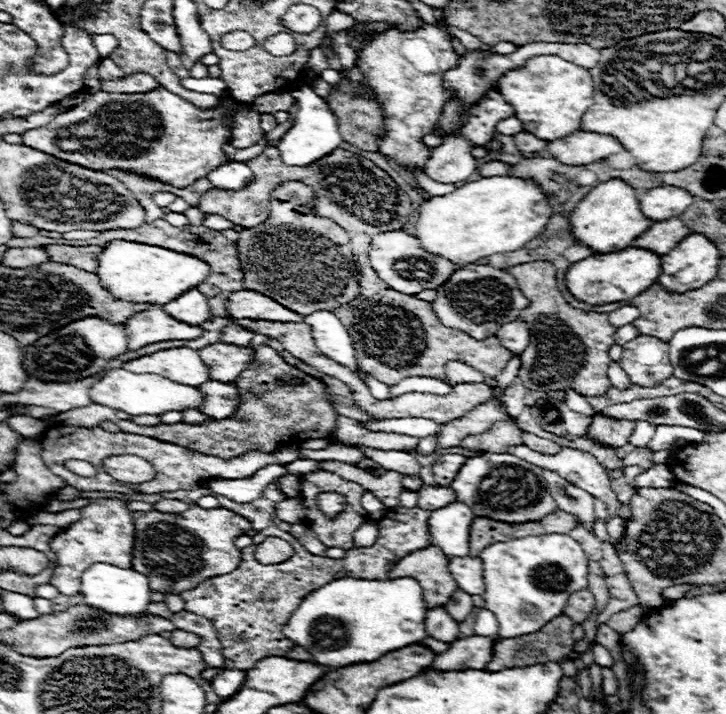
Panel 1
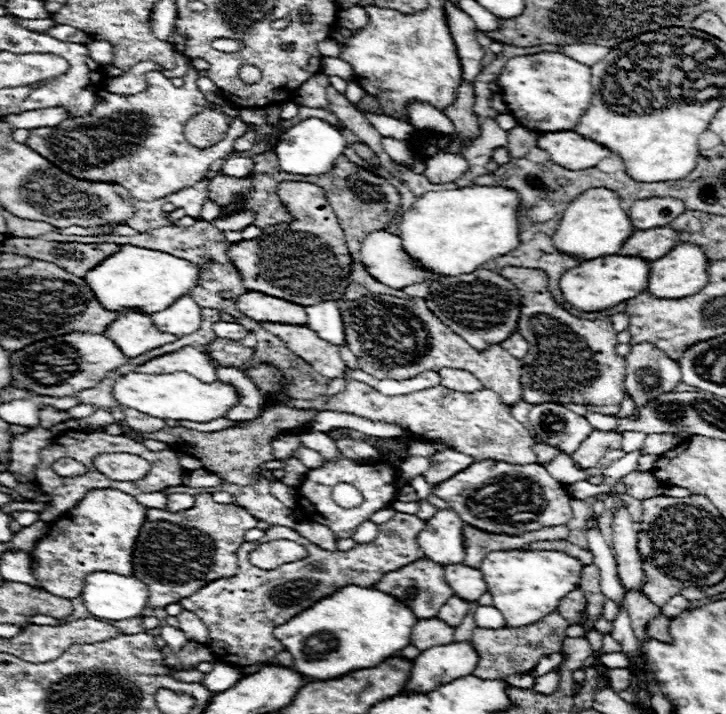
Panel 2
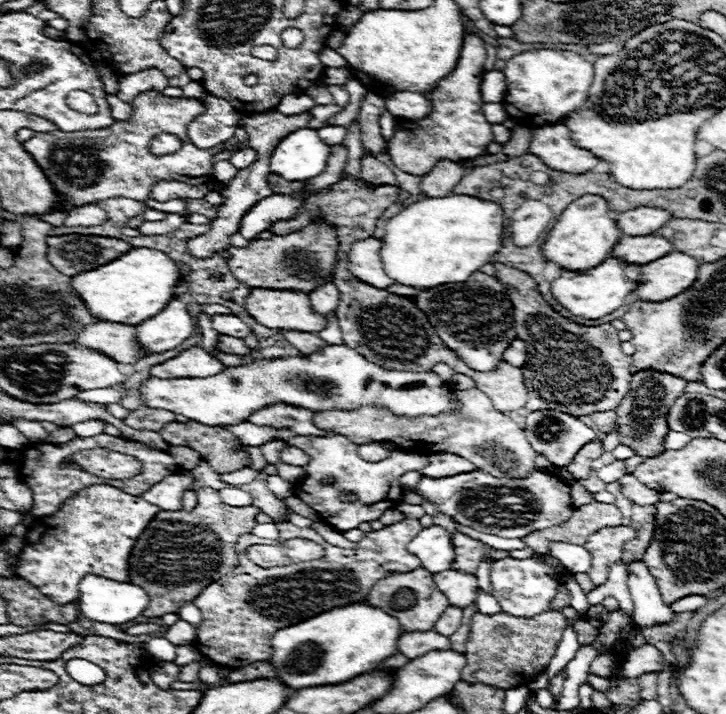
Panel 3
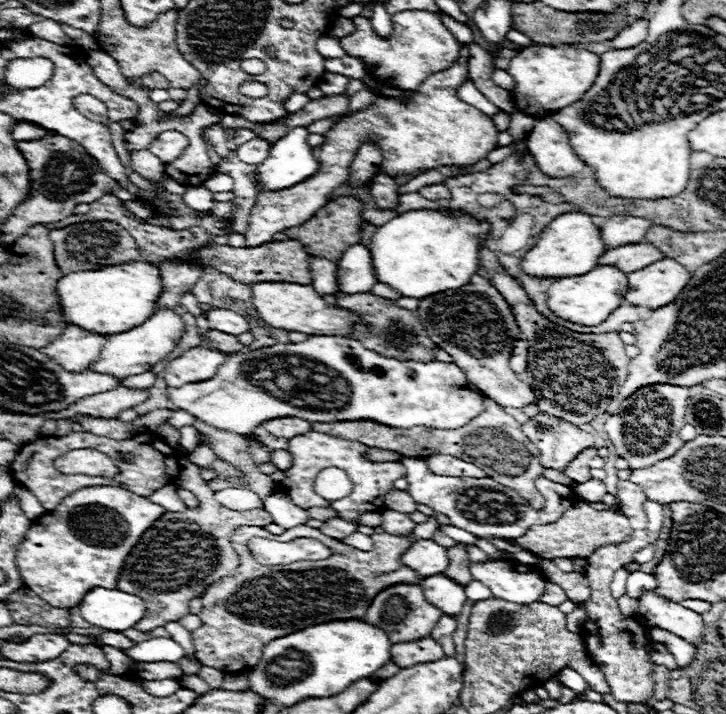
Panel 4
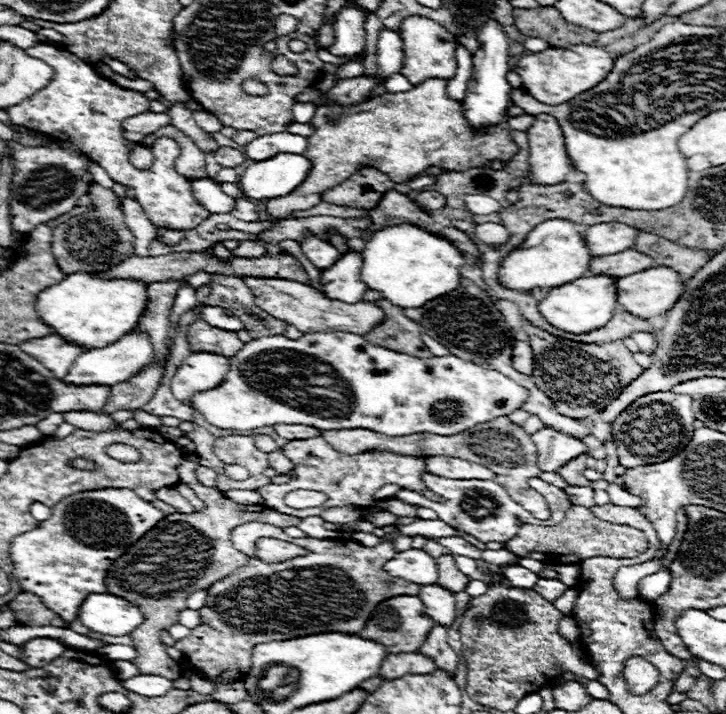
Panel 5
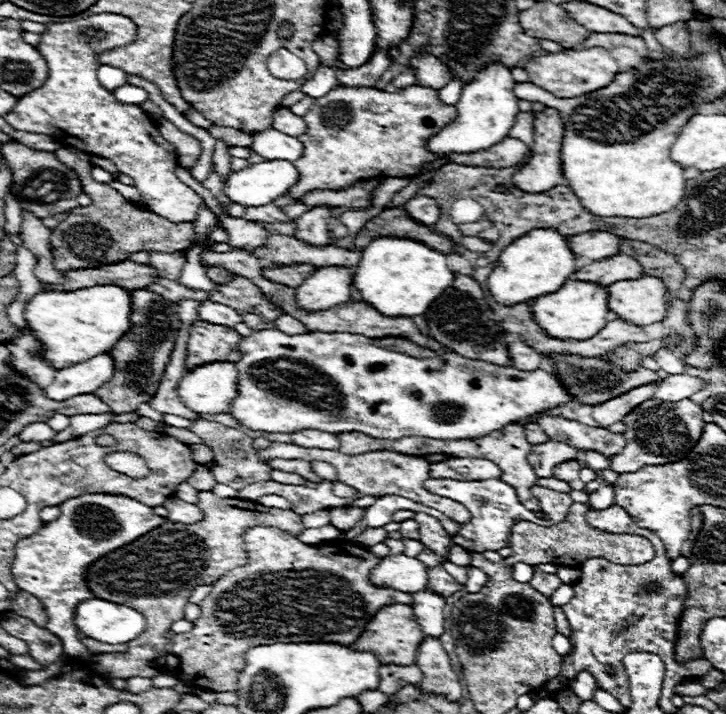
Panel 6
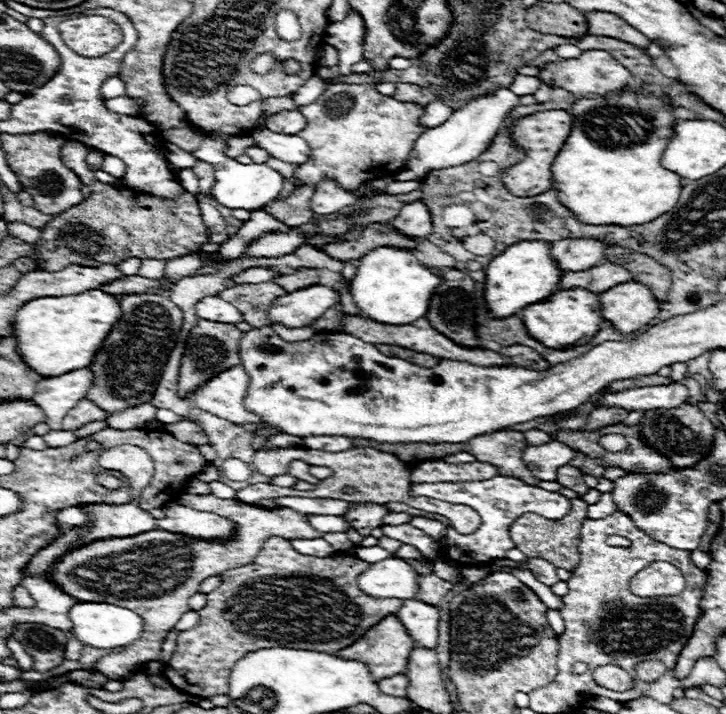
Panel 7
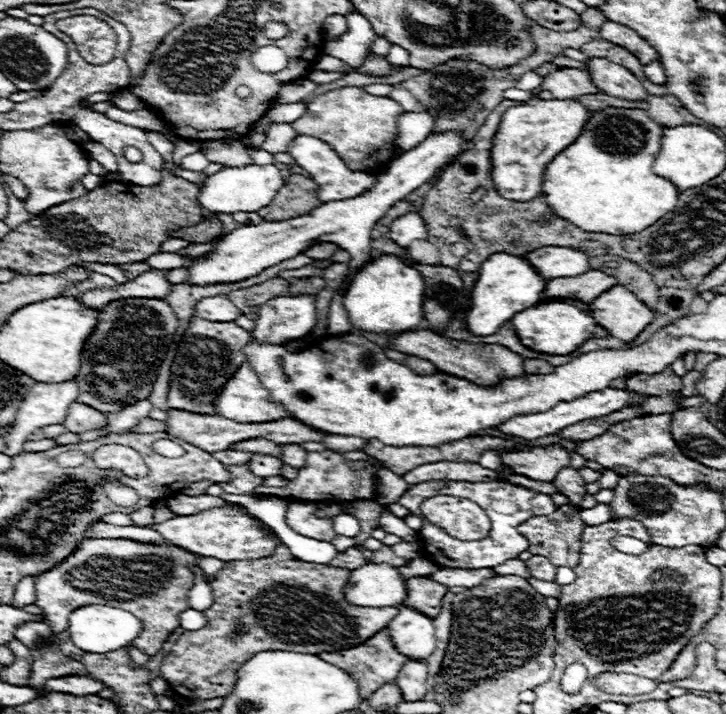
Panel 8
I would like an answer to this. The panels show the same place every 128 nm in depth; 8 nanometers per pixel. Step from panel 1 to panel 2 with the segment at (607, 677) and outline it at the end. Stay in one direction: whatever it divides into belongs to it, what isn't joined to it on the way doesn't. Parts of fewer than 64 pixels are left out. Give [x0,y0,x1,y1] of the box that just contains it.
[608,668,632,692]

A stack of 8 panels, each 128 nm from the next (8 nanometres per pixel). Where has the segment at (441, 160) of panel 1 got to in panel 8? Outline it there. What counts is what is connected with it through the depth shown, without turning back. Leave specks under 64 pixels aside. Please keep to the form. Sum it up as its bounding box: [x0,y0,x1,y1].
[388,214,426,248]

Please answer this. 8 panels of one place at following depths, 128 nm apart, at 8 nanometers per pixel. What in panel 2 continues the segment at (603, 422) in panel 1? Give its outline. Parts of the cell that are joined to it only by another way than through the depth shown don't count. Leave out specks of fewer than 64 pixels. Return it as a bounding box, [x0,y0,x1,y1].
[572,430,622,468]

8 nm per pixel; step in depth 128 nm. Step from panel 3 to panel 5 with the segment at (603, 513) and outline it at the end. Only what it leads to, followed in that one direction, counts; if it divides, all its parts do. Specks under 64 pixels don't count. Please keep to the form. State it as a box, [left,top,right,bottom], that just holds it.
[506,506,648,564]

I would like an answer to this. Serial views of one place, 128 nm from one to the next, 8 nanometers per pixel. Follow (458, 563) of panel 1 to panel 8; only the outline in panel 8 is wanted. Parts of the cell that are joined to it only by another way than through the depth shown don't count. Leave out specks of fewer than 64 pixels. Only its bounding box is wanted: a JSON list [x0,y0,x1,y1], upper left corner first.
[386,608,436,660]

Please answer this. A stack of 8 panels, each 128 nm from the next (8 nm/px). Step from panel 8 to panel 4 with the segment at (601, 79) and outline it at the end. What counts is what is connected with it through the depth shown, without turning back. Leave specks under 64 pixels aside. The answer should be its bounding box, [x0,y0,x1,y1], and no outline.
[508,44,600,116]

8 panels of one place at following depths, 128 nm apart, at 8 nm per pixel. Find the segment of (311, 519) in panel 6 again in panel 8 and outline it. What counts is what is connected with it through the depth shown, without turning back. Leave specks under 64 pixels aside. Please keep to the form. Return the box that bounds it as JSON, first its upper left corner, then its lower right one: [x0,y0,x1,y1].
[334,514,360,538]

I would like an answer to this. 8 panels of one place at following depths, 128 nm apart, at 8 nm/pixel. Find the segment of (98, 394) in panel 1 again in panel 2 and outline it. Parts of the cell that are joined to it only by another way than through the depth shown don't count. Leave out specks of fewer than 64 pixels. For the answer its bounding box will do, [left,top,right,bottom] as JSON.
[114,374,240,422]

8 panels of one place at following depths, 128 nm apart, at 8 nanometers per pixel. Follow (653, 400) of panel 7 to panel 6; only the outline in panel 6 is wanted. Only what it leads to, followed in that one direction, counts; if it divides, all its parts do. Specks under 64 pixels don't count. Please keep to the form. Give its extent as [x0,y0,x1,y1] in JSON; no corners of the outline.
[654,374,706,402]

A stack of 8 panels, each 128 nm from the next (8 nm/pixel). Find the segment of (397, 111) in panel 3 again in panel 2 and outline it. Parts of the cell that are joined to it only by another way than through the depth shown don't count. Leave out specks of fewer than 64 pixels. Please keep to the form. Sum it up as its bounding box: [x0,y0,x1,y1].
[406,102,454,134]

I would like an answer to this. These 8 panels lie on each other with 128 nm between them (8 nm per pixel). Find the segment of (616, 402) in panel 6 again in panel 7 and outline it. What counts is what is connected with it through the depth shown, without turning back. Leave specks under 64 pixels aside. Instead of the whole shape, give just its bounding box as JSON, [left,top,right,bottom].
[584,406,628,430]

